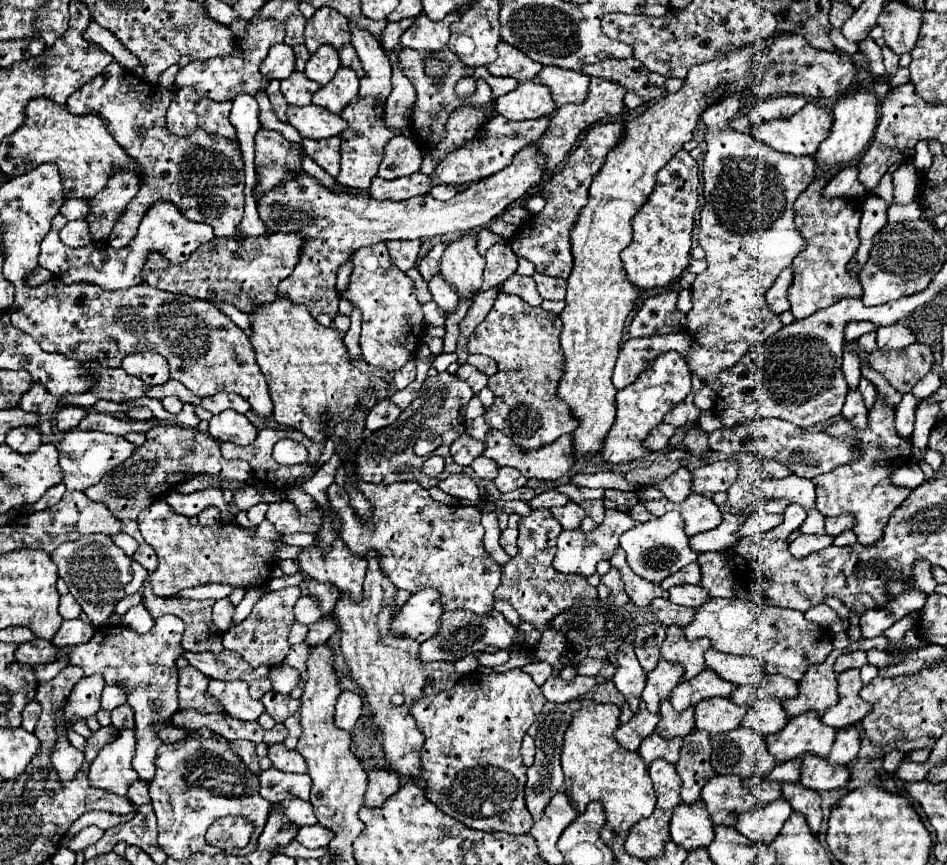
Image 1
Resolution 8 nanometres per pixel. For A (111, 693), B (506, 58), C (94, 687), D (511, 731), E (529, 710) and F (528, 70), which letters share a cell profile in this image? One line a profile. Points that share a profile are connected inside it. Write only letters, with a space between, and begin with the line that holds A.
A
B F
C
D E

